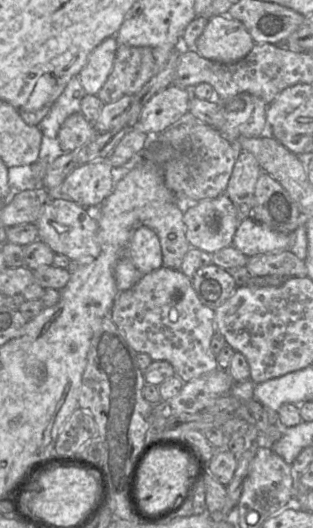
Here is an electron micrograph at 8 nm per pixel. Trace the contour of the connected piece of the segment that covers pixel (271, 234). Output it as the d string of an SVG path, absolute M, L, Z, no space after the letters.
M248 216L237 225L232 246L248 257L288 250L291 234L277 232Z

